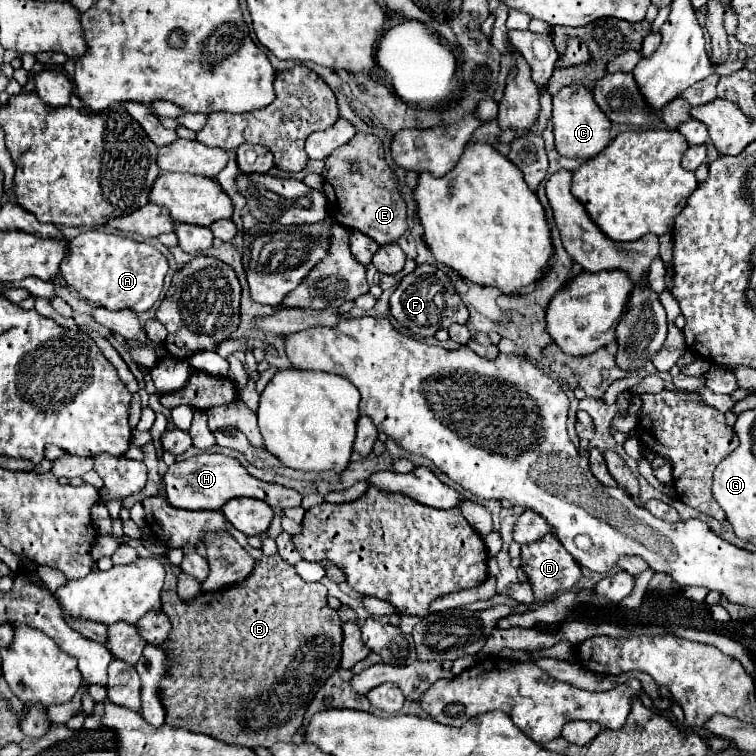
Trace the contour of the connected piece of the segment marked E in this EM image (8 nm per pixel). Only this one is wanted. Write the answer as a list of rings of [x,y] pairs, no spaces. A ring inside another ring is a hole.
[[[357,132],[353,140],[325,158],[325,170],[321,172],[323,194],[329,204],[329,216],[349,228],[371,236],[381,246],[397,242],[407,230],[407,202],[403,200],[395,172],[387,166],[383,156],[383,142],[373,134]],[[357,164],[355,170],[351,166]]]

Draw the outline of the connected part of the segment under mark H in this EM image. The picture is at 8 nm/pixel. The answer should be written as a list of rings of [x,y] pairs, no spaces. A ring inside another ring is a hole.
[[[199,454],[189,460],[175,462],[173,466],[169,466],[169,470],[163,476],[163,488],[165,488],[169,504],[173,504],[175,508],[185,508],[185,510],[221,510],[221,506],[227,500],[241,498],[241,496],[263,500],[273,510],[293,508],[293,506],[299,506],[303,500],[303,496],[297,490],[285,488],[281,484],[263,482],[251,476],[237,458],[223,456],[223,454]]]

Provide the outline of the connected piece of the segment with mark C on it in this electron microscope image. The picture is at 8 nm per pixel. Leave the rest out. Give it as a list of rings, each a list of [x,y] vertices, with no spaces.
[[[567,86],[559,94],[553,96],[553,134],[555,134],[555,148],[565,158],[581,158],[591,160],[599,152],[605,150],[605,146],[611,142],[609,130],[611,122],[597,110],[597,104],[593,102],[593,94],[585,90],[585,86]]]

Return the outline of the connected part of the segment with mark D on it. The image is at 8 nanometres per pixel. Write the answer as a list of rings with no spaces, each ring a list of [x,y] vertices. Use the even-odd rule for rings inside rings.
[[[545,534],[541,542],[521,548],[521,566],[529,578],[529,584],[533,586],[537,600],[549,600],[549,596],[553,594],[567,592],[581,580],[581,568],[577,560],[561,546],[555,534]]]

